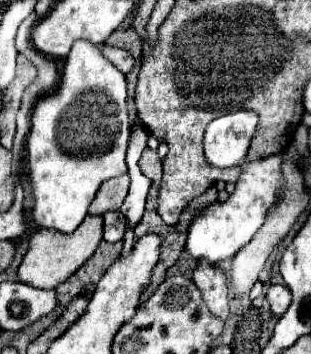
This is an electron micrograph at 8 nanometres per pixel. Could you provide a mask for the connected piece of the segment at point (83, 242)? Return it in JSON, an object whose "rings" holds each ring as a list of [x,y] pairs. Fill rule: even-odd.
{"rings":[[[88,215],[82,225],[74,233],[56,233],[54,229],[40,229],[30,237],[30,247],[16,271],[18,281],[26,285],[34,285],[38,289],[54,289],[62,281],[66,281],[78,267],[84,265],[88,257],[96,251],[98,243],[102,241],[102,217]]]}

